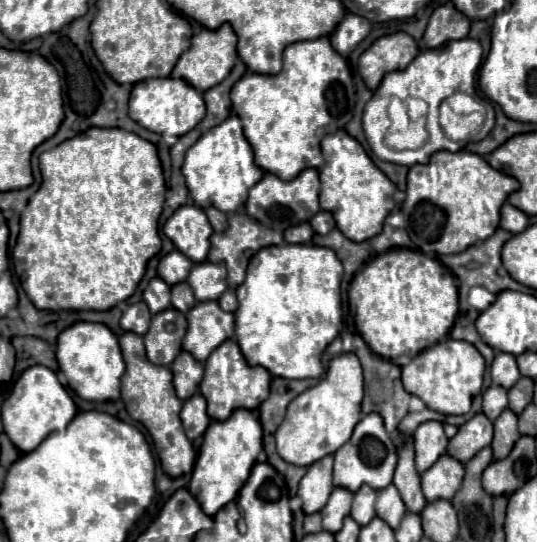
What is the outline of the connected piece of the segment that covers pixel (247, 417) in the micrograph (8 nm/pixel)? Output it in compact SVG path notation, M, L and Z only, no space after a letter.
M235 410L225 422L209 424L209 430L203 434L199 456L189 482L189 492L197 498L205 514L215 516L217 510L233 502L239 488L245 484L253 464L257 462L259 452L263 450L261 436L261 424L251 410Z

